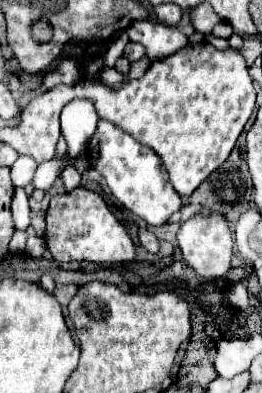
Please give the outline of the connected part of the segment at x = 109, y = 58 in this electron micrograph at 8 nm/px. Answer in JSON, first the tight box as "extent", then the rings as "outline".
{"extent":[104,31,129,67],"outline":[[[125,31],[120,32],[116,38],[110,40],[104,59],[104,67],[114,67],[117,59],[123,55],[128,42],[129,38]]]}

